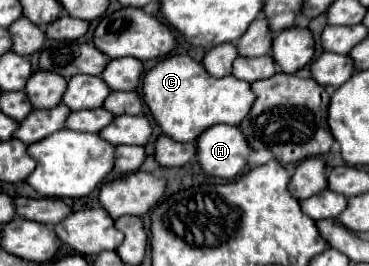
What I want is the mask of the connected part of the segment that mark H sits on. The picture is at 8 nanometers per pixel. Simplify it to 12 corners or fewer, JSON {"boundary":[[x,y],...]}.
{"boundary":[[236,126],[208,128],[196,142],[206,174],[234,180],[248,170]]}

